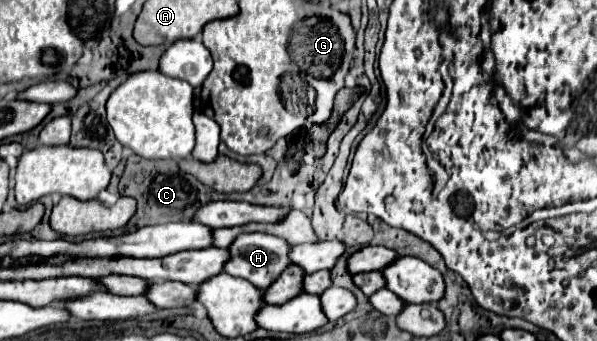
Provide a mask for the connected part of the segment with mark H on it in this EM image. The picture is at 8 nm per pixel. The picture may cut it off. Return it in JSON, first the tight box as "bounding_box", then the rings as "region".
{"bounding_box":[224,232,290,290],"region":[[[264,232],[240,234],[228,246],[230,260],[224,262],[224,272],[234,278],[244,278],[244,280],[252,282],[258,290],[266,290],[266,286],[270,286],[270,282],[274,282],[274,278],[278,278],[278,274],[290,264],[290,260],[286,258],[288,250],[290,250],[290,246],[282,238],[276,238],[276,236],[270,236]]]}

